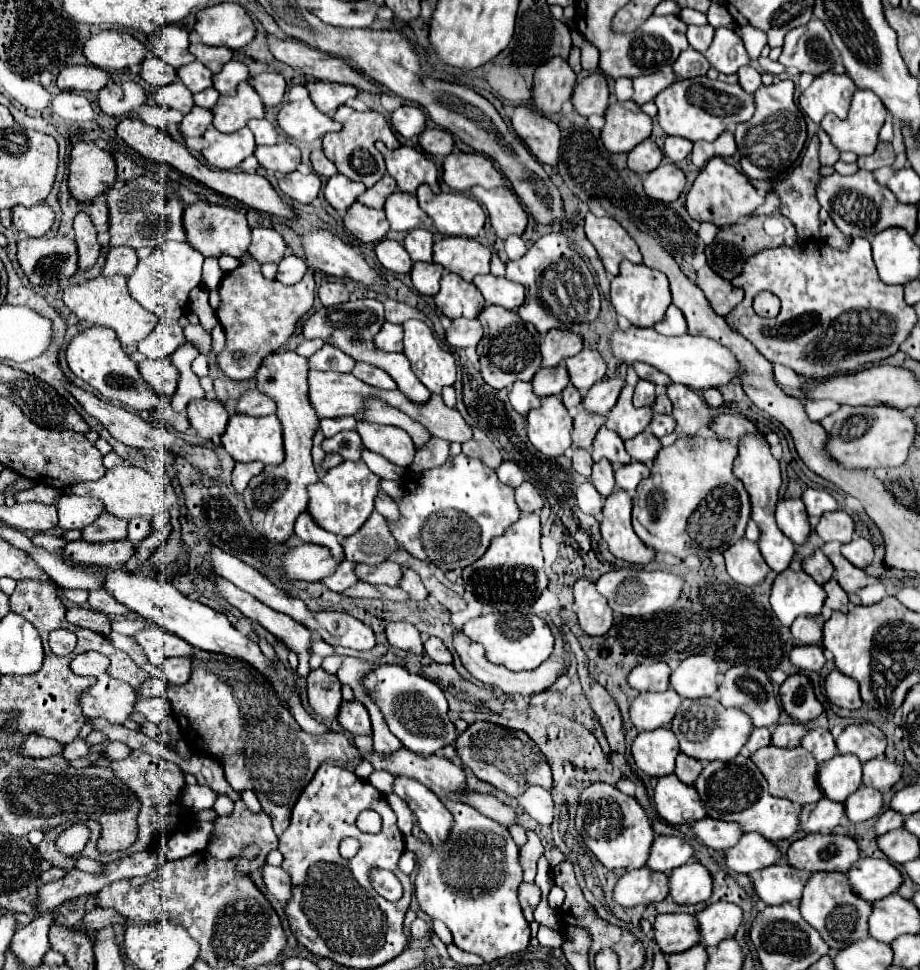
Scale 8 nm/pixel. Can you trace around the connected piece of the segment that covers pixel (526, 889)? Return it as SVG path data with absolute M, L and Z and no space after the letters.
M523 882L519 886L519 902L521 902L521 908L523 908L523 914L529 922L533 922L533 912L537 908L541 900L541 890L535 882Z

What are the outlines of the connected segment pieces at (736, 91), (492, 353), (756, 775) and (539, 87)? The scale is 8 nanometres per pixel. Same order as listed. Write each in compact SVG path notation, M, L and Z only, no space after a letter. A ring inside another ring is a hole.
M697 76L691 80L677 80L671 88L665 88L655 104L659 108L659 126L669 136L681 136L691 142L713 142L721 132L751 120L755 112L753 94L747 94L739 84L725 84L719 80L709 80L707 76Z
M503 306L483 308L483 312L479 314L479 322L483 324L483 330L485 330L481 342L477 344L477 352L481 356L483 380L491 388L497 388L497 390L511 388L511 384L517 380L529 382L535 376L535 372L541 368L541 352L539 352L541 334L537 332L537 328L523 322L517 316L517 312L507 310ZM517 342L519 342L519 350L517 350ZM517 358L519 358L519 362L517 362Z
M739 754L731 762L709 762L699 774L695 788L711 818L737 822L743 828L743 832L759 832L767 840L777 842L791 838L799 830L801 804L771 796L767 790L767 780L759 772L759 768L743 754Z
M551 58L535 70L533 80L533 108L549 116L561 110L563 102L571 98L575 86L575 72L565 58Z

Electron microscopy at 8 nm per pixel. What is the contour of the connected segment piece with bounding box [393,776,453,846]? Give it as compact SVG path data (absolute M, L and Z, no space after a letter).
M395 776L393 792L403 802L407 802L417 818L419 828L435 846L439 846L447 838L447 832L453 824L453 816L451 812L447 812L445 804L427 786L407 776Z

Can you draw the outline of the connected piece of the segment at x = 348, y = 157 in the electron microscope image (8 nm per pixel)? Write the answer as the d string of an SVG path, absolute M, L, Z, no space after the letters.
M341 106L335 110L333 114L333 120L341 122L343 128L339 132L331 132L323 138L323 152L327 158L331 158L335 164L337 164L337 170L355 180L355 182L363 182L367 188L371 188L375 182L379 182L387 168L385 168L385 160L381 156L381 152L375 148L375 142L377 140L383 140L385 146L389 148L399 148L399 140L389 124L389 120L379 114L379 112L373 112L373 110L367 110L367 112L357 112L349 106Z

